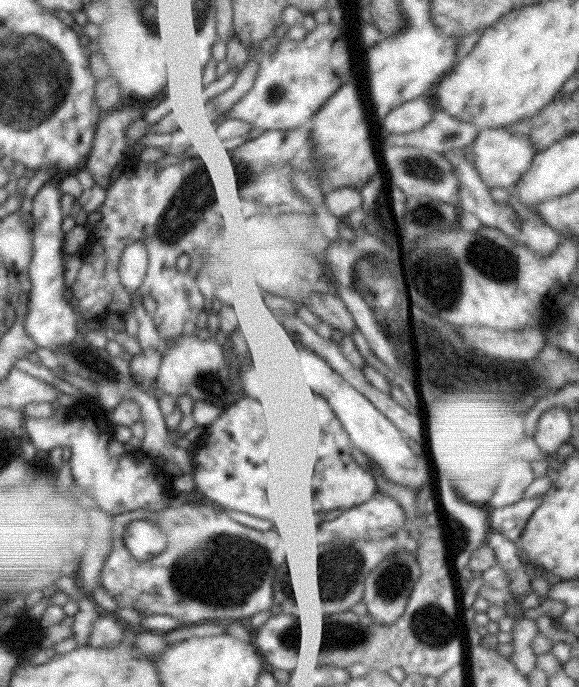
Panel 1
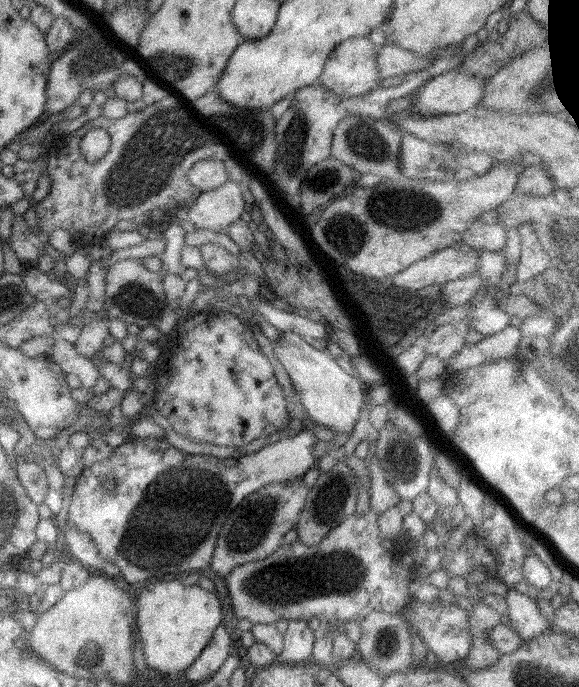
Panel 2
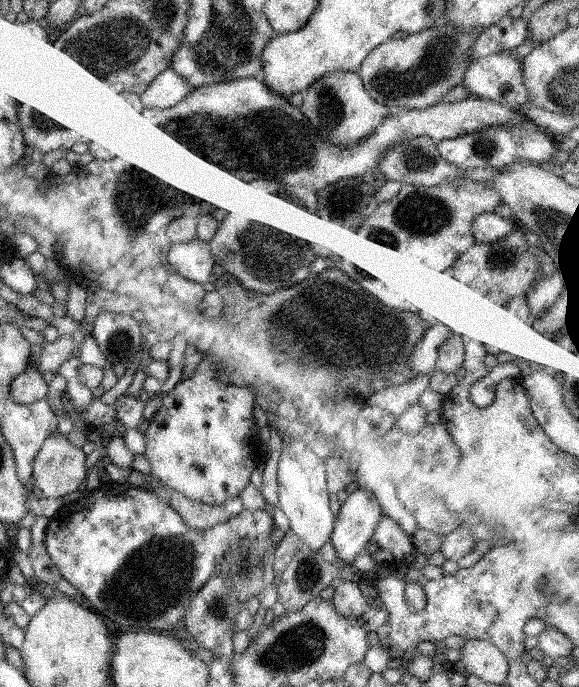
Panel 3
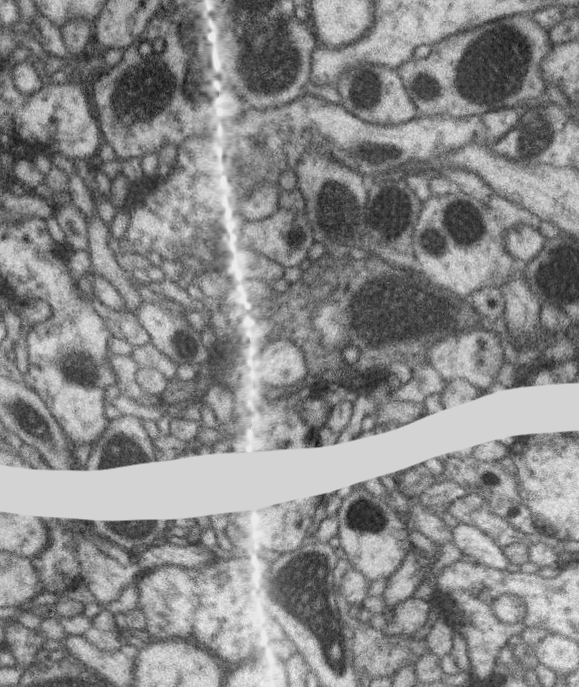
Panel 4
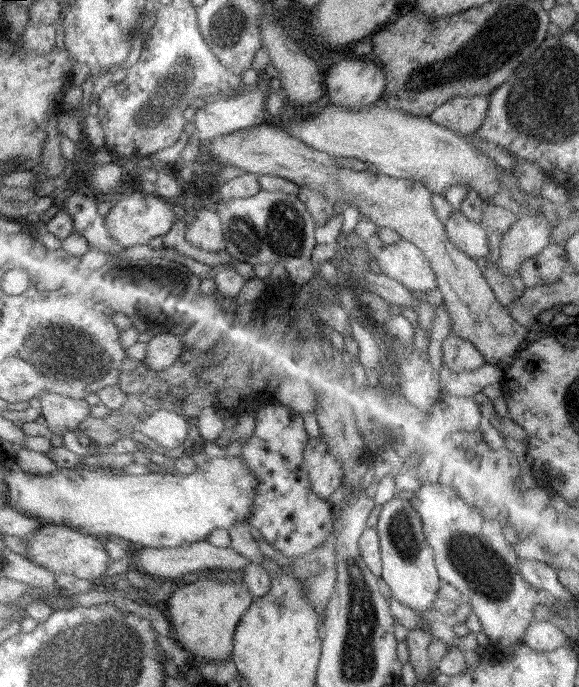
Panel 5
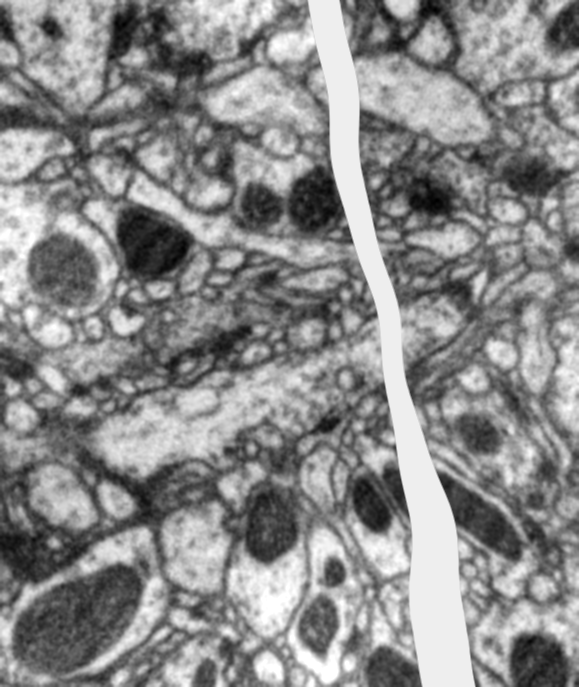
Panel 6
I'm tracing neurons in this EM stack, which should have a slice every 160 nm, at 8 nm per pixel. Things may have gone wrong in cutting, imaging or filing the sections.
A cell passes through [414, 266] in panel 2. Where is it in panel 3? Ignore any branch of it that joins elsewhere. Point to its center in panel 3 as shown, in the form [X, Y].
[509, 264]

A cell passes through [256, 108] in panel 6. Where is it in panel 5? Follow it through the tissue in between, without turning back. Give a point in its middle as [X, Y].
[265, 149]

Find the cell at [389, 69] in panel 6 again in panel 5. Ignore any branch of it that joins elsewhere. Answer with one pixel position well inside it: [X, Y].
[406, 148]

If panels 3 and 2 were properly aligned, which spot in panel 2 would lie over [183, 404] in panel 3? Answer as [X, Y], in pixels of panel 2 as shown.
[209, 344]

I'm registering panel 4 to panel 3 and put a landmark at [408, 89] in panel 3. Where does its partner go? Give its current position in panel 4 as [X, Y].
[446, 99]

